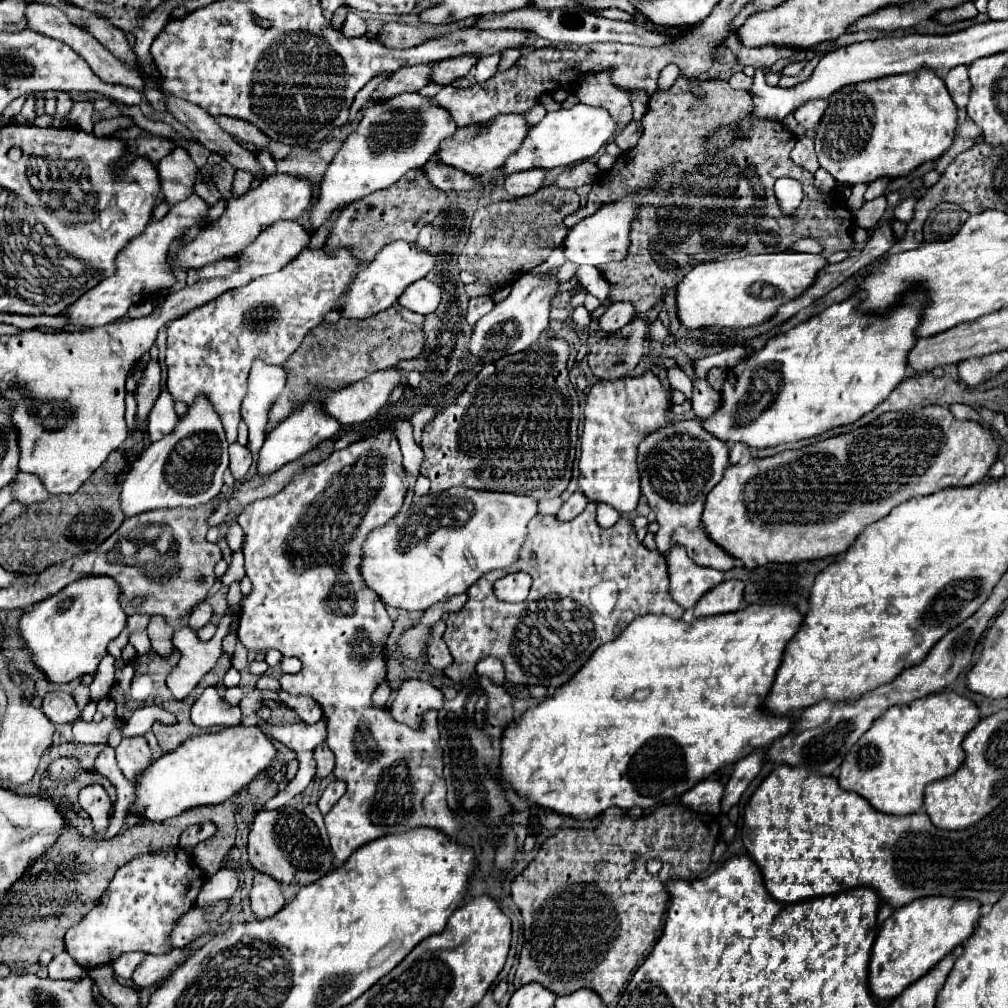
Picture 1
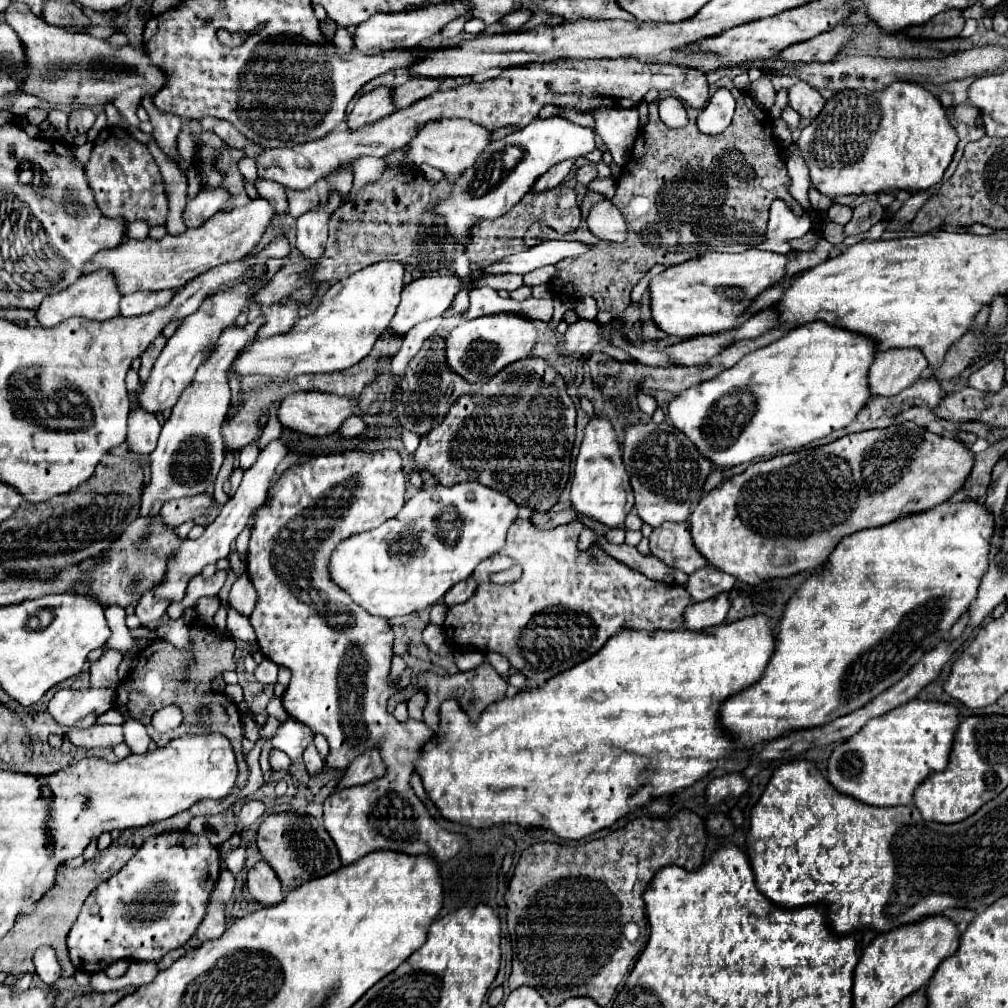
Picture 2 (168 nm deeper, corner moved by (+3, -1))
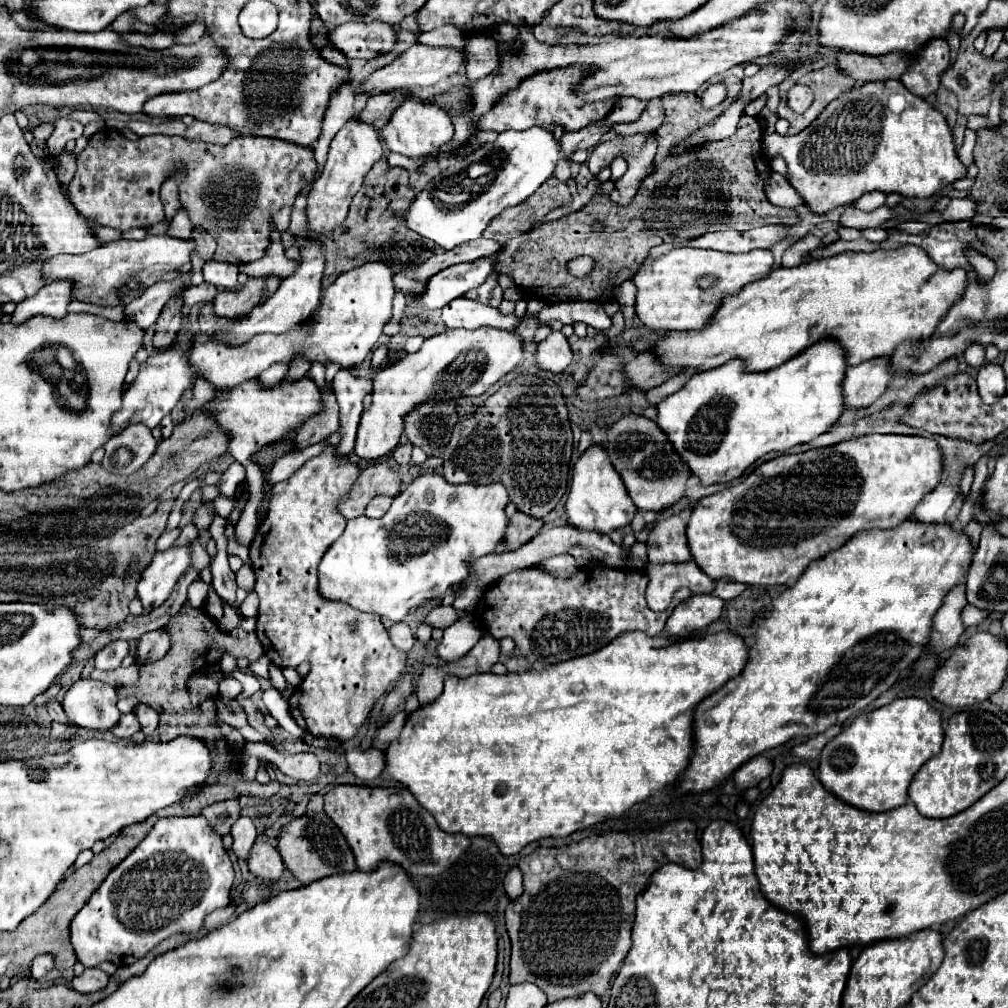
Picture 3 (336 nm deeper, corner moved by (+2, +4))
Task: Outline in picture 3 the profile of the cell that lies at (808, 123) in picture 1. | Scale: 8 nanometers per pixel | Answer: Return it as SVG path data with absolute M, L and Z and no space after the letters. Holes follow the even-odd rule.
M793 85L787 91L787 105L795 113L805 113L811 103L813 103L813 91L809 87L805 87L805 85Z

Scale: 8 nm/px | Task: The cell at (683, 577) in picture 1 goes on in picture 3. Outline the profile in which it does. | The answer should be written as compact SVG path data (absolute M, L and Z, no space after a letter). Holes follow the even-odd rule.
M719 579L719 581L715 583L713 595L719 597L719 599L723 599L723 601L729 601L729 599L739 597L745 589L747 589L747 587L745 587L743 583L735 583L735 581L729 581L729 579Z

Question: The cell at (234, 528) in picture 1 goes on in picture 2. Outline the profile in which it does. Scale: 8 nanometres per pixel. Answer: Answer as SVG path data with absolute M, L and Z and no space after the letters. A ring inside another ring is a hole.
M276 438L272 440L266 448L262 448L258 460L254 466L250 466L248 470L244 470L244 478L236 490L236 494L224 504L220 516L204 530L204 534L198 538L198 540L186 540L176 552L174 552L174 558L170 560L170 570L166 574L166 580L168 582L162 582L162 586L158 586L158 590L150 590L150 594L146 594L146 598L142 598L142 602L136 606L136 616L140 618L140 622L146 626L146 624L152 624L154 620L158 620L166 608L172 604L172 602L180 602L184 598L184 592L186 592L186 586L190 582L192 576L196 576L206 564L214 564L216 560L220 558L228 558L230 550L232 550L232 544L236 540L236 536L246 528L246 522L250 518L250 514L262 506L262 502L266 500L266 492L268 492L268 484L272 482L272 476L274 476L274 470L276 466L290 454L290 446L286 444L286 440L282 438Z

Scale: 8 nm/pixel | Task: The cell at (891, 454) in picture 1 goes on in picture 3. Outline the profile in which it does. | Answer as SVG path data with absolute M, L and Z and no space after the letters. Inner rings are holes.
M863 435L845 443L839 443L835 447L823 447L823 449L811 449L805 453L797 453L797 455L779 455L763 465L759 465L747 479L743 479L741 483L727 487L715 495L703 497L693 509L691 509L691 517L687 523L687 543L689 543L689 551L693 555L693 561L699 565L699 569L703 569L703 573L707 573L707 577L711 577L713 581L729 577L731 581L739 581L745 585L783 585L787 583L787 579L797 579L803 569L815 561L825 557L827 553L839 549L841 545L845 545L855 533L859 531L869 531L869 529L893 529L897 525L901 525L911 511L915 509L915 505L933 491L933 487L941 481L943 475L943 457L941 451L937 447L937 443L933 439L925 439L925 437L907 437L907 435Z

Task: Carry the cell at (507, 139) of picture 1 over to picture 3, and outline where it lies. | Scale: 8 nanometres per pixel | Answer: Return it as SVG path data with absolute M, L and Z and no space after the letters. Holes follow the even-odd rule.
M407 95L405 101L393 111L393 115L389 117L389 121L385 123L385 127L381 129L379 135L383 137L389 151L401 153L411 159L421 159L421 157L427 157L431 153L439 151L441 145L451 141L453 127L451 127L449 115L441 107L427 105L425 101L421 101L413 95Z

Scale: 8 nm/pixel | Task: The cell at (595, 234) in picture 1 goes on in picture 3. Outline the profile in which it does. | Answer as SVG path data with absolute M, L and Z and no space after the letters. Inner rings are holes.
M491 259L459 263L449 269L443 269L431 283L427 283L427 293L423 297L409 297L405 315L413 317L419 313L429 313L445 307L457 297L463 297L469 289L479 287L491 275Z

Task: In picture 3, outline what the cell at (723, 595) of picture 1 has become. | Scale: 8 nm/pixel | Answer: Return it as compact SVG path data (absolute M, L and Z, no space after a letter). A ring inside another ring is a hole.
M691 595L687 601L679 603L671 617L667 619L665 631L671 639L687 639L695 631L711 625L723 609L723 601L713 595Z

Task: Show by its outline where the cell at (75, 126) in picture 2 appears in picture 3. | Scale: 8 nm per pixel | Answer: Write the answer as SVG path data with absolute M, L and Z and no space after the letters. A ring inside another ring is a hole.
M69 115L59 117L53 123L53 127L55 127L53 135L47 139L47 149L49 149L49 155L53 155L53 157L57 157L67 147L67 143L71 143L83 135L83 125L75 119L71 119Z

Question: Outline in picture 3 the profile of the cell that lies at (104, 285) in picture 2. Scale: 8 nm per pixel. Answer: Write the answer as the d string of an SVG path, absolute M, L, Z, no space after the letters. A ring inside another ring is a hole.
M55 281L41 287L37 295L17 303L17 309L11 315L11 323L25 323L35 315L51 315L55 319L63 319L67 315L69 301L67 285L63 285L63 281Z

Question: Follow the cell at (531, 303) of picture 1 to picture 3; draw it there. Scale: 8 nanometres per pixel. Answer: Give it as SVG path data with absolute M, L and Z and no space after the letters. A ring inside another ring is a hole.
M445 329L425 339L419 351L403 353L397 361L373 375L373 403L363 411L355 453L361 459L381 459L391 453L403 433L403 419L417 405L429 401L451 401L457 397L483 395L503 375L511 373L523 359L523 341L505 329Z

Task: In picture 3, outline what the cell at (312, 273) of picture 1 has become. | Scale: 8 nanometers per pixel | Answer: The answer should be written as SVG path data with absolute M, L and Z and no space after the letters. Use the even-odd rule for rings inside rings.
M181 335L181 337L177 337L177 341L169 349L161 351L159 355L151 355L141 365L137 381L133 381L127 387L127 391L123 393L121 409L115 411L111 417L111 429L115 429L113 435L121 433L127 425L133 425L133 423L143 423L149 429L157 427L159 421L175 409L175 405L181 399L181 393L189 387L189 383L193 379L193 369L187 365L189 347L191 347L191 337Z

